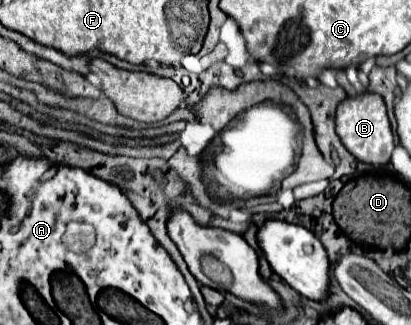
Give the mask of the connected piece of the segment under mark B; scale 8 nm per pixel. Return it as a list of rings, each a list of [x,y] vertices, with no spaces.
[[[362,92],[356,98],[346,98],[344,102],[340,102],[336,110],[336,134],[340,136],[340,142],[346,146],[346,150],[358,162],[366,162],[374,166],[384,166],[390,162],[394,150],[394,136],[386,116],[386,104],[382,96]]]

